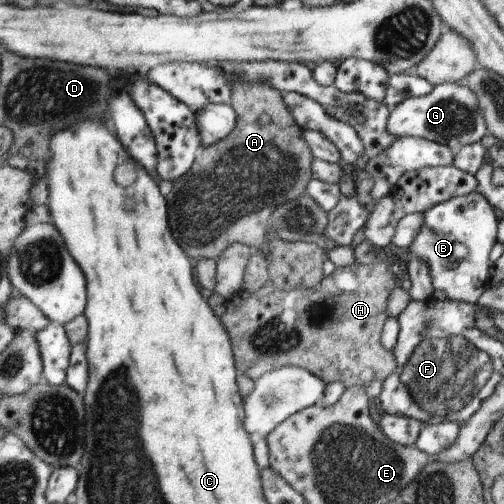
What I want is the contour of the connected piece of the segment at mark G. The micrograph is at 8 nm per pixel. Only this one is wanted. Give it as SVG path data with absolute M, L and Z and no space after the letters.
M443 83L432 87L429 94L402 100L387 117L385 130L395 138L423 137L447 145L454 154L461 146L477 142L485 134L485 120L479 108L478 96L461 83Z

